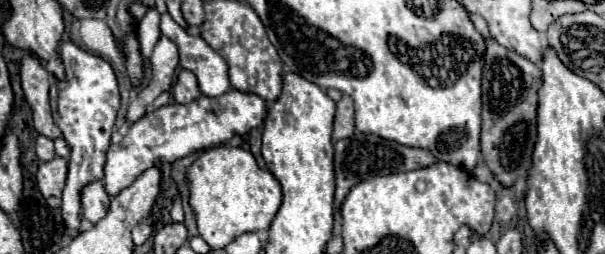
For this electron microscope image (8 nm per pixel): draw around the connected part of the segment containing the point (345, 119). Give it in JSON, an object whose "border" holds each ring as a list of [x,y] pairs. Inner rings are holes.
{"border":[[[348,94],[342,96],[340,102],[336,102],[336,116],[334,116],[334,132],[332,140],[348,138],[354,132],[354,104]]]}

